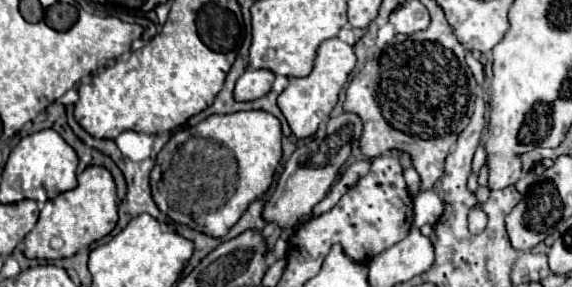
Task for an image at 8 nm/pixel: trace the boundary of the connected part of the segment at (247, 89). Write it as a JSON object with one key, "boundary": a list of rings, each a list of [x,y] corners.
{"boundary":[[[246,69],[244,75],[240,75],[240,79],[236,81],[234,99],[236,101],[260,99],[260,97],[264,97],[270,91],[272,83],[274,83],[274,73],[272,71],[266,71],[266,69],[258,69],[258,71]]]}

